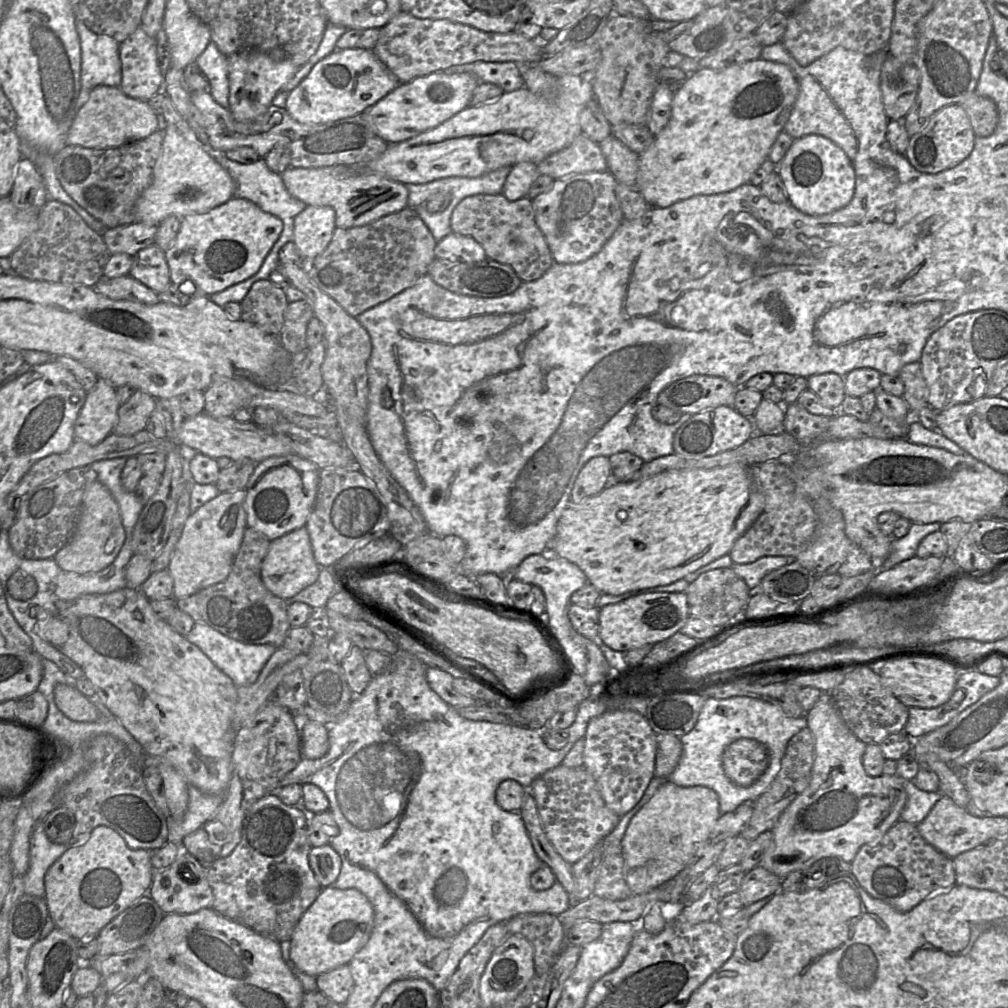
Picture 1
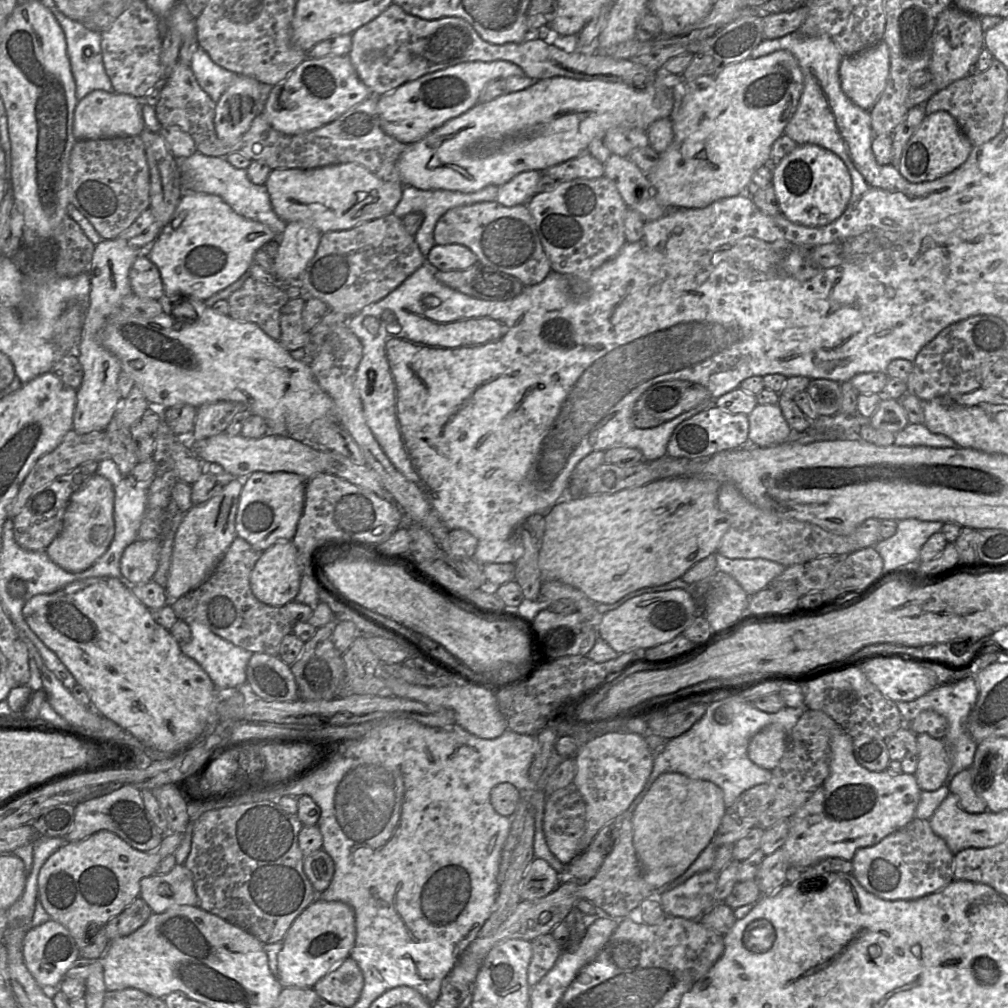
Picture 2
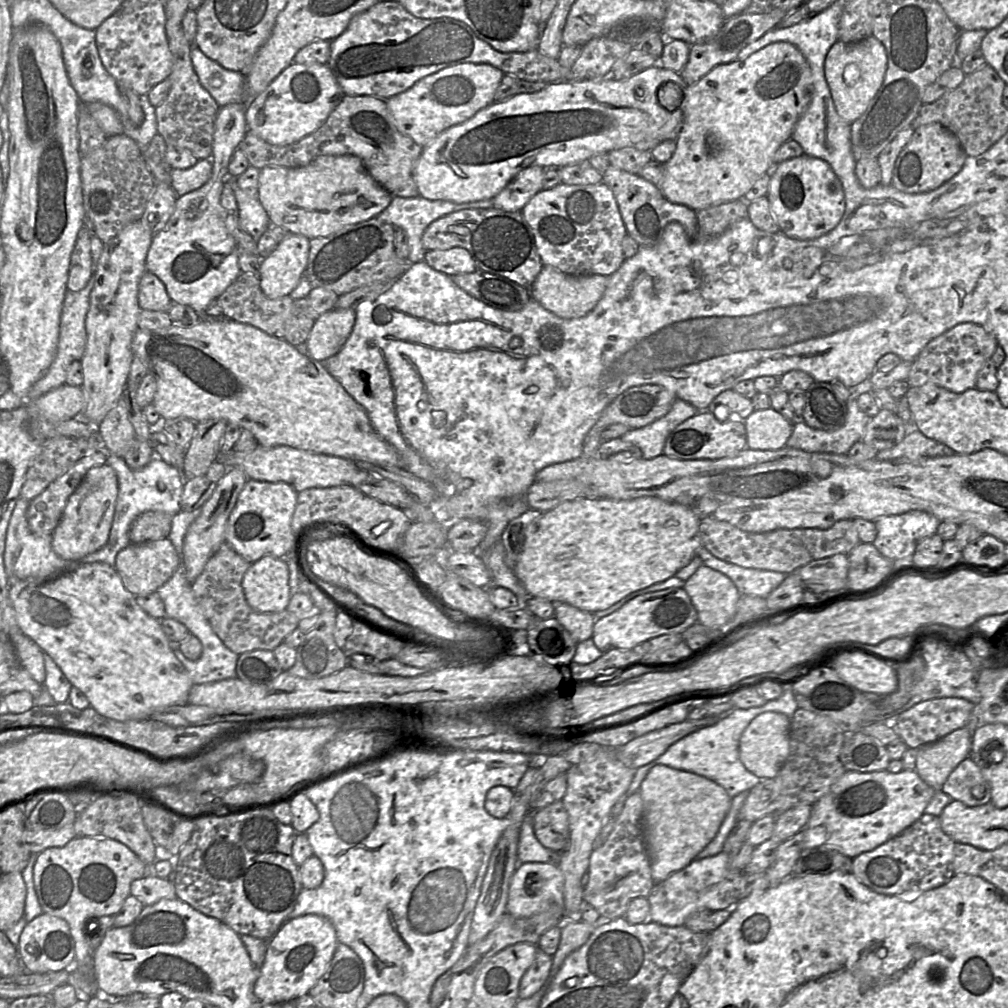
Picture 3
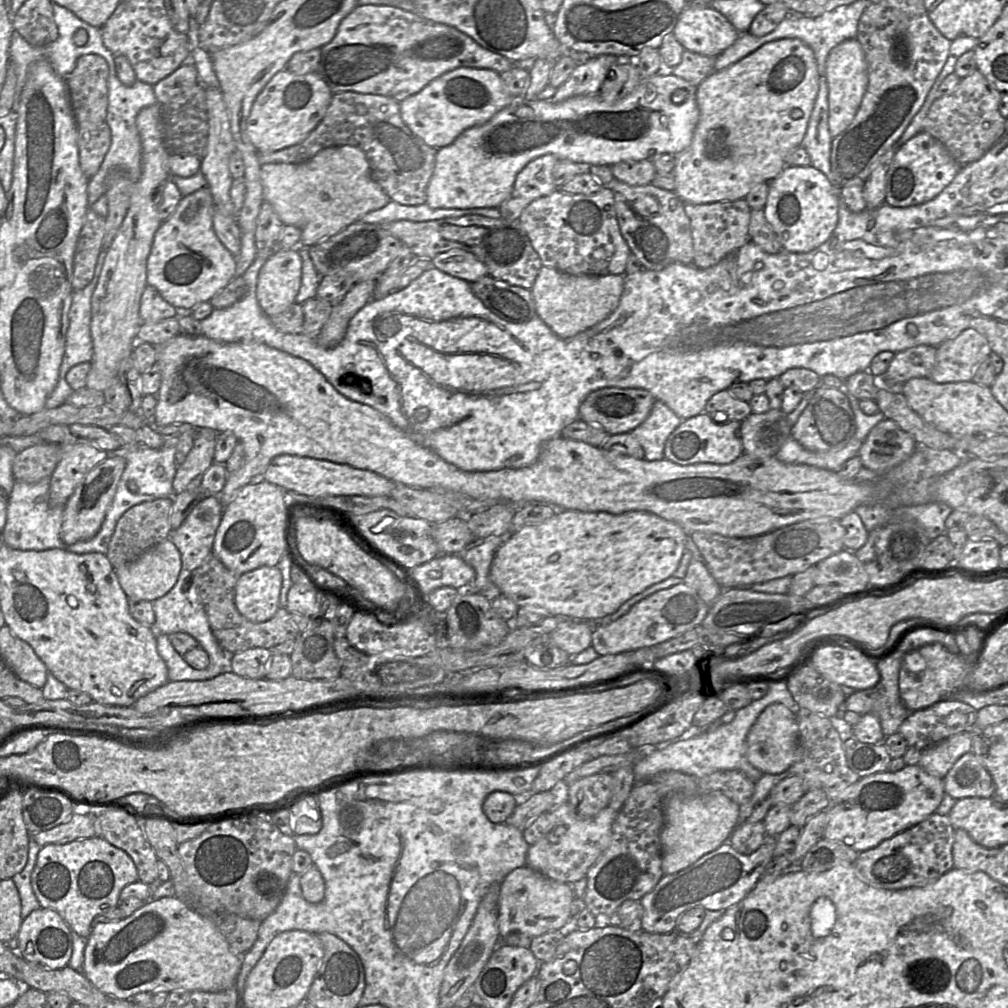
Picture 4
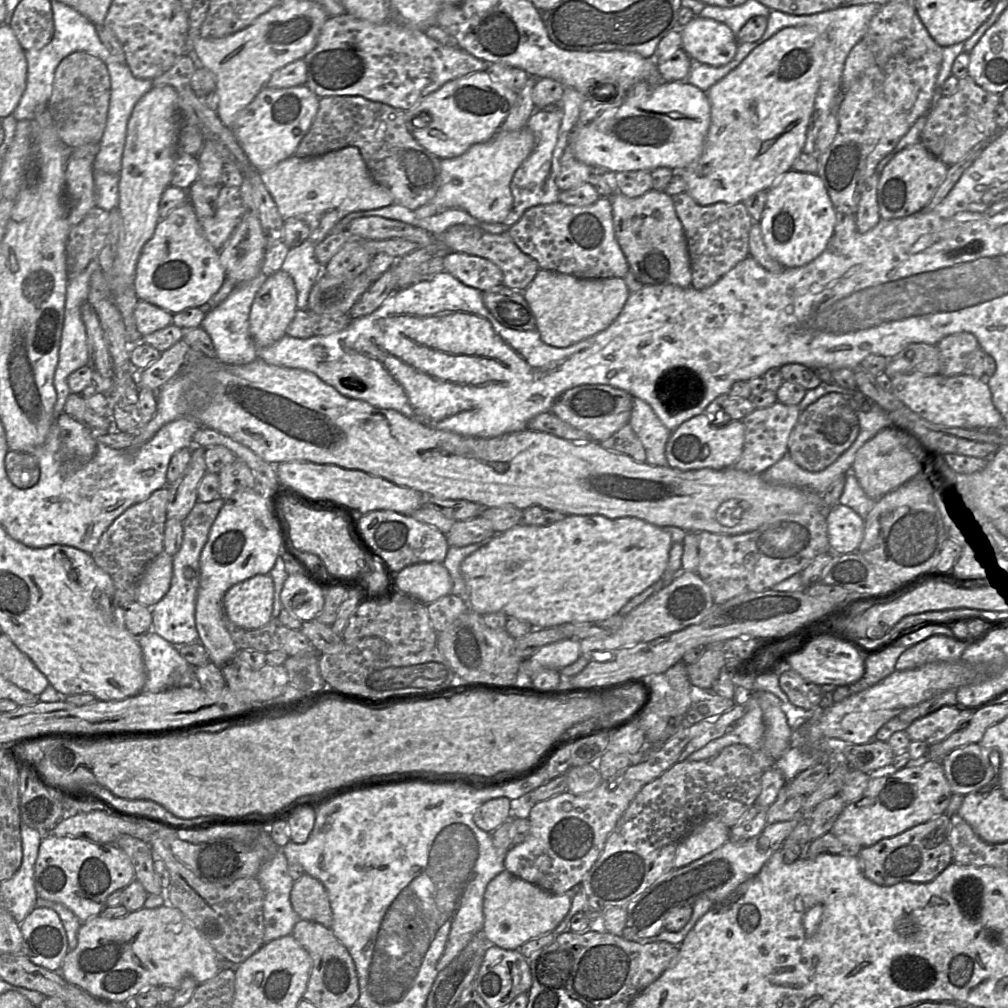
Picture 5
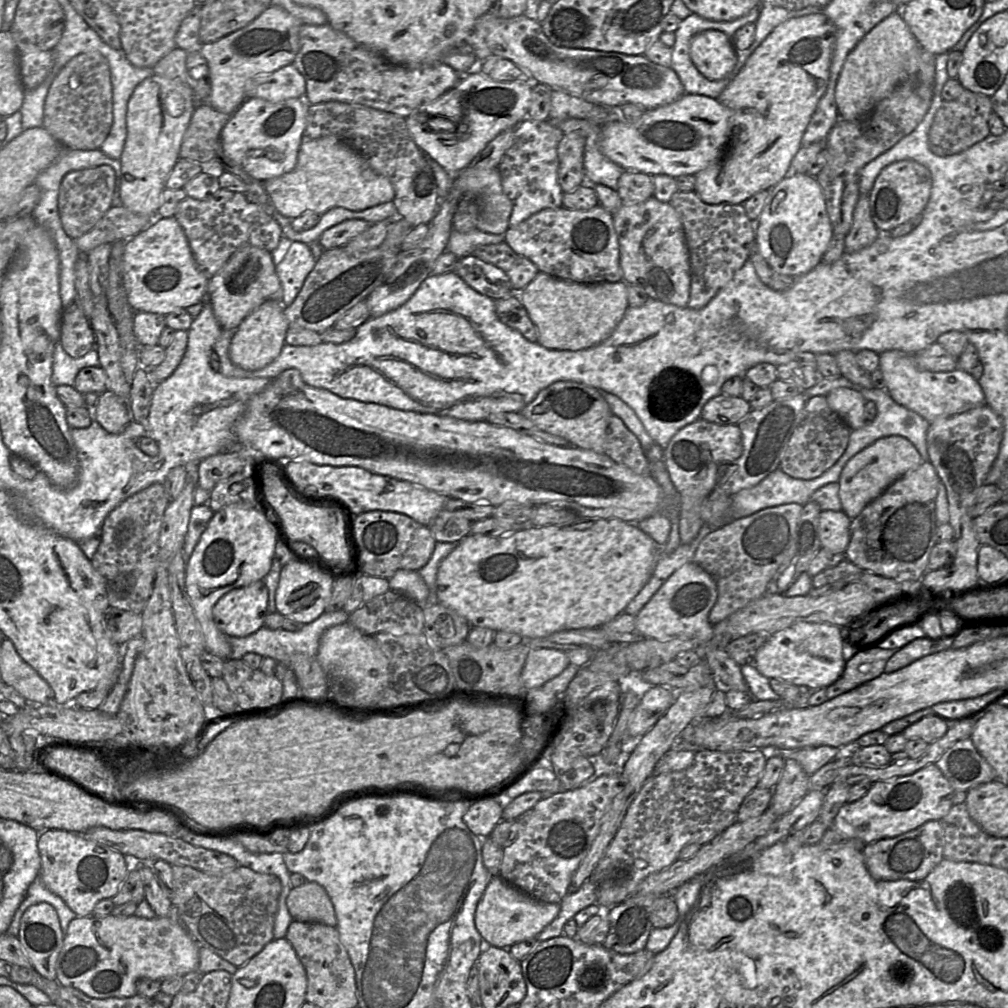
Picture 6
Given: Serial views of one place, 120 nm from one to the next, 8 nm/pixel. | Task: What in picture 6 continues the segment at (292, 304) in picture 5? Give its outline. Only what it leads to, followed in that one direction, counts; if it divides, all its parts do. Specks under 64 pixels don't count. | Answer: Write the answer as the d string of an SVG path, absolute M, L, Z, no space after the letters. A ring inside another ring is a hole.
M266 300L241 322L229 346L232 363L244 370L253 371L267 366L277 358L285 344L285 336L289 328L284 308L281 301Z

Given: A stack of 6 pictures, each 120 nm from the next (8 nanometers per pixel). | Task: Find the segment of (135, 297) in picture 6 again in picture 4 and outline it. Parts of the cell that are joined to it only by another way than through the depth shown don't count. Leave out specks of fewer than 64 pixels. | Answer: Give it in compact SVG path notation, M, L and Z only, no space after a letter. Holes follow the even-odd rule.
M207 186L183 196L175 211L162 222L156 231L147 258L147 285L153 286L175 308L190 308L210 299L223 289L235 274L236 261L220 242L213 230L214 201Z

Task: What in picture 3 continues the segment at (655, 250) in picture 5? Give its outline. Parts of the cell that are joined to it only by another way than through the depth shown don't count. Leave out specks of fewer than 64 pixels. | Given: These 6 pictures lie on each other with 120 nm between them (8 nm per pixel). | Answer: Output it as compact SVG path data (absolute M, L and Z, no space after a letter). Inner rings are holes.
M609 165L603 174L602 181L615 197L627 234L639 244L639 247L655 246L660 241L664 228L671 222L681 224L689 238L698 237L696 211L666 199L659 186L612 165Z

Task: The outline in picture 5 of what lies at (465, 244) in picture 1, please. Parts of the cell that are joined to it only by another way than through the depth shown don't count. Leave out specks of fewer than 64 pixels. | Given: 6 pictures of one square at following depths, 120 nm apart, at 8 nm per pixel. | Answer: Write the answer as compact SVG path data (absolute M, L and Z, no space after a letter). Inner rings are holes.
M447 251L443 255L444 271L463 284L487 291L502 284L503 273L488 259L460 252Z

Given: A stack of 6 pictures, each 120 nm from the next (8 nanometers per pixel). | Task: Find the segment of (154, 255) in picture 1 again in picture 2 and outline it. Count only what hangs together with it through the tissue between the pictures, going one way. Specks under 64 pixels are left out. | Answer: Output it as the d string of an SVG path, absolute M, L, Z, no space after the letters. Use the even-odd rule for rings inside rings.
M151 244L138 249L139 255L133 262L129 280L132 292L139 297L159 300L165 294L163 282L157 266L149 259Z

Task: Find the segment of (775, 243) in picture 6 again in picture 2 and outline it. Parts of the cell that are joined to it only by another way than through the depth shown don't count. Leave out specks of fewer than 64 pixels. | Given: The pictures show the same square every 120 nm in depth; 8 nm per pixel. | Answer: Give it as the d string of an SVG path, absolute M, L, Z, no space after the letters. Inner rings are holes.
M801 144L773 167L772 185L781 213L791 222L822 227L837 220L852 197L852 178L844 161L832 151L815 144Z

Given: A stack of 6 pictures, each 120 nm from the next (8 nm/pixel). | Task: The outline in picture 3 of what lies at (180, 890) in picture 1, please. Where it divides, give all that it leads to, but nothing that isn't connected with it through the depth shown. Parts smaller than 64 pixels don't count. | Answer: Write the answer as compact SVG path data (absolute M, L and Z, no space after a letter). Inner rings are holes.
M148 866L147 876L134 880L130 894L139 899L144 906L157 903L161 899L176 899L175 885L167 878L153 876L153 866Z

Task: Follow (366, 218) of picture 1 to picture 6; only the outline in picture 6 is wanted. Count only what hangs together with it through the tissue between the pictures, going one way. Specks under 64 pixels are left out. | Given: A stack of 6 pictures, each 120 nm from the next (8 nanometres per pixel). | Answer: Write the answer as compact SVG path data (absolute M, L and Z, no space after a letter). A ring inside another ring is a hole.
M303 135L293 170L266 180L264 188L276 211L290 219L306 212L321 216L335 207L361 211L392 202L395 197L390 180L375 172L359 152L335 136L311 139Z

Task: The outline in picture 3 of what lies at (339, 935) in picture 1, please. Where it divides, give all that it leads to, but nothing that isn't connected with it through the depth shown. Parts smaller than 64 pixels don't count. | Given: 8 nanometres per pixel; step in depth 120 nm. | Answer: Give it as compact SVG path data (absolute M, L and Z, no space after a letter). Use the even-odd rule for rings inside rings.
M307 914L288 919L268 941L266 956L253 989L257 1002L265 1004L279 1003L307 995L327 970L338 942L333 924L323 916Z

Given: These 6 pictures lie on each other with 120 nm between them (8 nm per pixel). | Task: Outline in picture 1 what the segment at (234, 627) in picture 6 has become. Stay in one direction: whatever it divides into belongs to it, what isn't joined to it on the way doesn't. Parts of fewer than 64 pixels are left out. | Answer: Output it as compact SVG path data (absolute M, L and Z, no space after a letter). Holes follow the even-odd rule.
M305 526L271 541L261 566L261 578L267 589L282 599L290 599L319 577L320 565L316 562Z

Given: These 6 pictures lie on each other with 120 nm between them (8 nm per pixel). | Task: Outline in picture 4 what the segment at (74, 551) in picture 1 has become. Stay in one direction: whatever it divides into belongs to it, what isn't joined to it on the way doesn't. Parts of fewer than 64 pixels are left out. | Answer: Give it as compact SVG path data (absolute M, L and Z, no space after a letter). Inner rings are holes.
M107 457L93 467L75 488L63 511L60 537L65 544L71 545L88 540L97 534L115 496L117 485L125 467L126 460L124 457Z

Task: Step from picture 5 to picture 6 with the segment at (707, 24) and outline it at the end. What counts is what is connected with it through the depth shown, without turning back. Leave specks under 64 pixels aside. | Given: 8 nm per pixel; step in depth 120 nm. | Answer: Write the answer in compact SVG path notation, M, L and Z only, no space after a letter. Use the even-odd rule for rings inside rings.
M718 30L696 34L691 40L690 55L698 71L712 81L730 76L738 60L731 38Z

